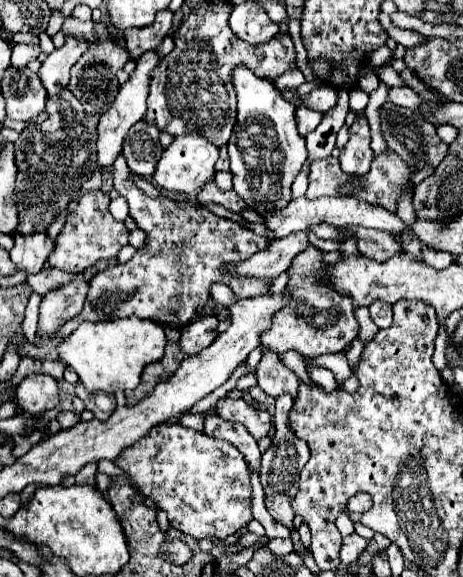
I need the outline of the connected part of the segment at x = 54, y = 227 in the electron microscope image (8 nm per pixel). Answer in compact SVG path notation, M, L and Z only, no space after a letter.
M67 208L60 211L60 214L56 216L53 223L47 229L47 237L50 239L56 239L57 235L61 232L67 216Z

